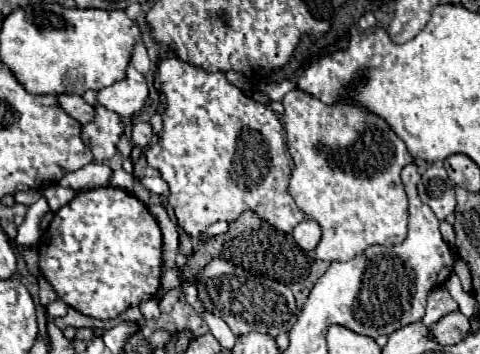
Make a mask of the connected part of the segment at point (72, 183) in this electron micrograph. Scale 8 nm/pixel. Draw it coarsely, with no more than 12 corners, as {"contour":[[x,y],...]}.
{"contour":[[91,162],[69,172],[60,185],[73,190],[107,186],[111,168]]}

